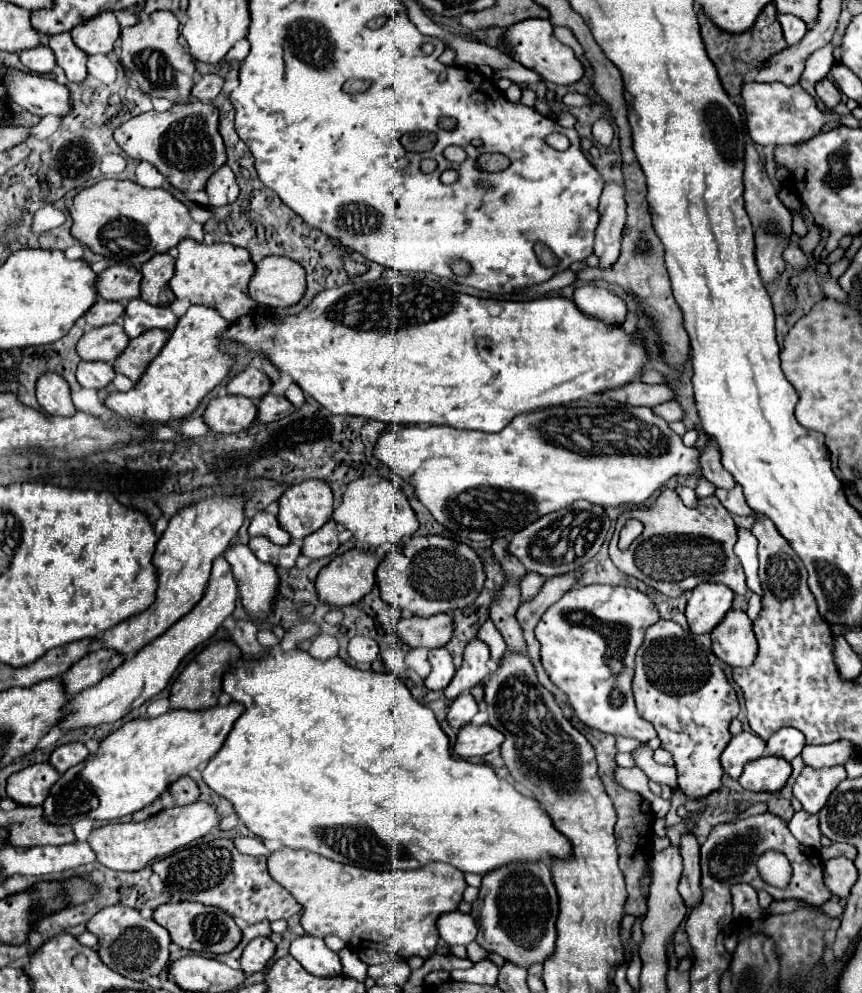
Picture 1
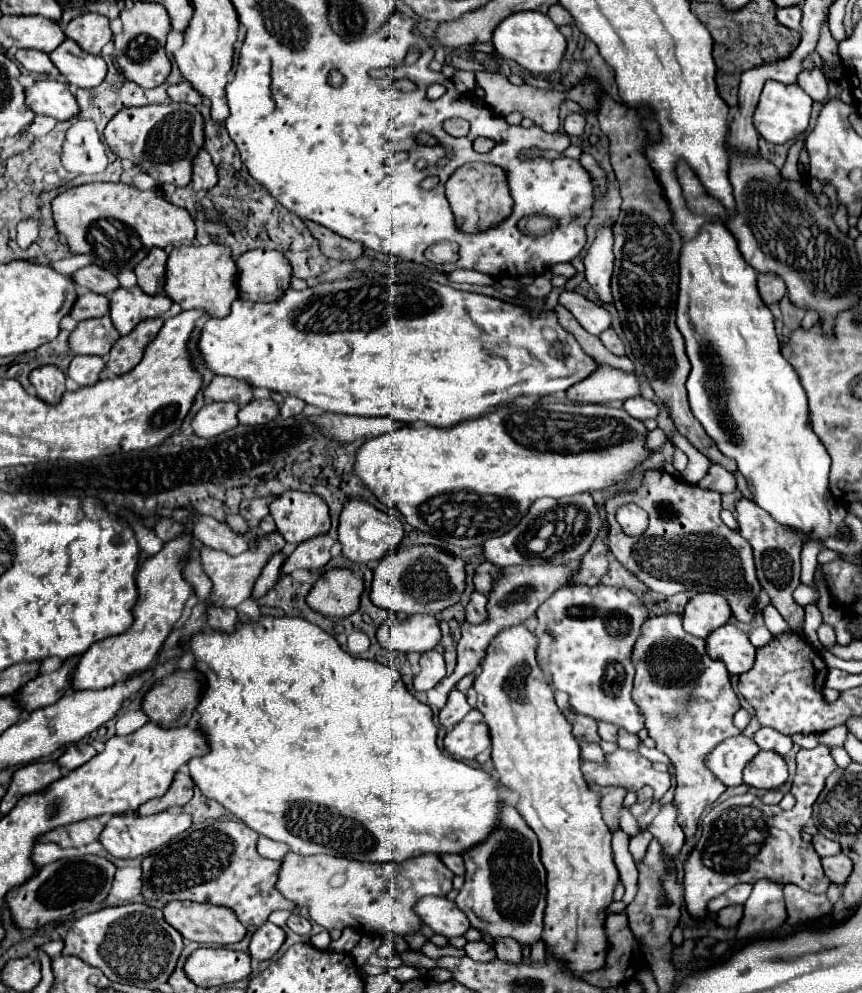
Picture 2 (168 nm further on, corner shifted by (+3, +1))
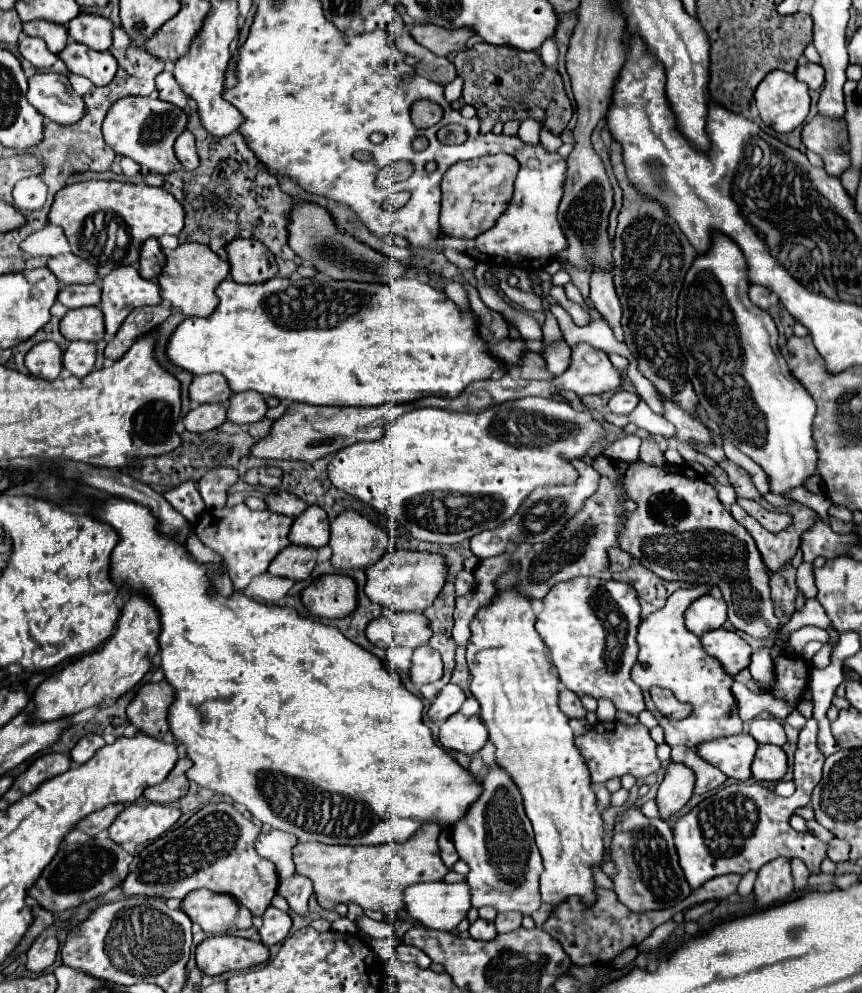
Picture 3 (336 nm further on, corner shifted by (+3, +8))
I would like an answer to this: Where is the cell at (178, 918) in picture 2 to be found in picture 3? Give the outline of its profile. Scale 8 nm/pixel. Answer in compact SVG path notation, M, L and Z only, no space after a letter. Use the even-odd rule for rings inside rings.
M196 890L186 896L182 910L194 924L200 924L204 932L226 934L252 926L252 914L246 906L238 904L232 896L212 890Z

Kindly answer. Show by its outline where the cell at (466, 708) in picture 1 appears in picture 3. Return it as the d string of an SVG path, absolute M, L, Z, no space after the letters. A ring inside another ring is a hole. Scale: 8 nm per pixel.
M446 684L446 686L438 692L436 700L432 702L432 706L430 706L430 710L428 710L428 716L430 716L434 722L444 722L444 720L448 720L452 714L456 714L456 712L460 710L460 706L462 706L464 700L466 700L466 696L464 696L464 692L462 692L460 686L456 686L456 684Z

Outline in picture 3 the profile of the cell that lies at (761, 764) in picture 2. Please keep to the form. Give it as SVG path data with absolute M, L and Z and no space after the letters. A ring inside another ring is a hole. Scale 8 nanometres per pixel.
M758 746L752 762L752 776L756 780L782 780L786 774L786 754L780 746Z

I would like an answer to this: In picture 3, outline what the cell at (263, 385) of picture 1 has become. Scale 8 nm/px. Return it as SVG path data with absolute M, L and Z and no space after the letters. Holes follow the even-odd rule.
M194 376L190 384L190 400L196 404L206 402L226 402L232 396L230 388L226 388L226 382L222 376Z

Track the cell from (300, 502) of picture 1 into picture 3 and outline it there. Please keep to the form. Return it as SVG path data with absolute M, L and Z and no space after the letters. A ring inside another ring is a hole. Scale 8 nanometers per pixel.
M310 506L300 518L294 520L290 530L290 542L296 546L310 546L322 548L330 540L330 522L328 514L318 508Z

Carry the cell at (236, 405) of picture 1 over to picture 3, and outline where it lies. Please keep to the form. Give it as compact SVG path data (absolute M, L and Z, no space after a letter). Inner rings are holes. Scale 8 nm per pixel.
M202 404L194 406L186 416L184 416L184 426L188 432L208 432L218 428L222 422L226 422L226 404Z

